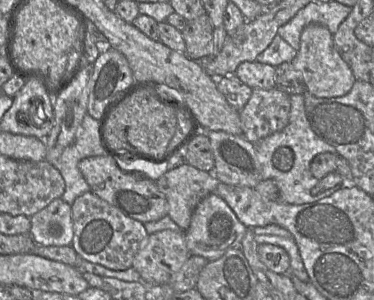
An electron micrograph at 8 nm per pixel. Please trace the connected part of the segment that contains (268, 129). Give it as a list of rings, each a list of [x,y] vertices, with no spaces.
[[[254,88],[251,97],[244,108],[239,112],[243,136],[252,144],[283,130],[288,122],[291,110],[290,95],[279,90]]]

